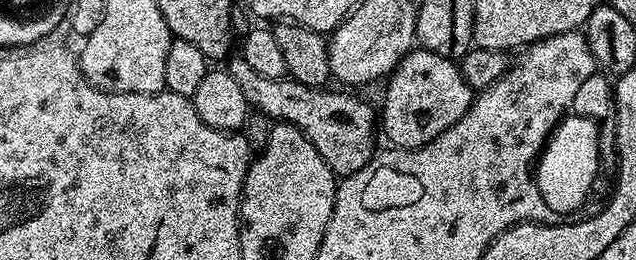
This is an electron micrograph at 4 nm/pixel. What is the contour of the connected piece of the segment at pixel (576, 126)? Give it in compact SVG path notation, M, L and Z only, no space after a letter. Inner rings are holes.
M576 100L572 104L568 104L560 114L558 114L558 136L554 138L554 142L558 144L550 144L550 150L544 158L542 164L542 176L540 176L540 188L542 194L546 198L546 202L550 204L550 208L554 208L556 212L566 212L568 222L572 222L572 214L580 212L580 220L584 219L584 212L589 212L591 216L598 213L607 201L605 196L594 196L596 190L592 184L596 184L596 178L616 178L616 174L604 174L604 152L602 152L602 136L604 136L604 124L598 116L580 112L576 108ZM552 146L558 146L558 162L562 162L562 166L558 168L558 172L552 170ZM564 158L566 158L566 172L564 172ZM584 184L580 190L574 190L574 186ZM580 200L580 204L578 204Z

